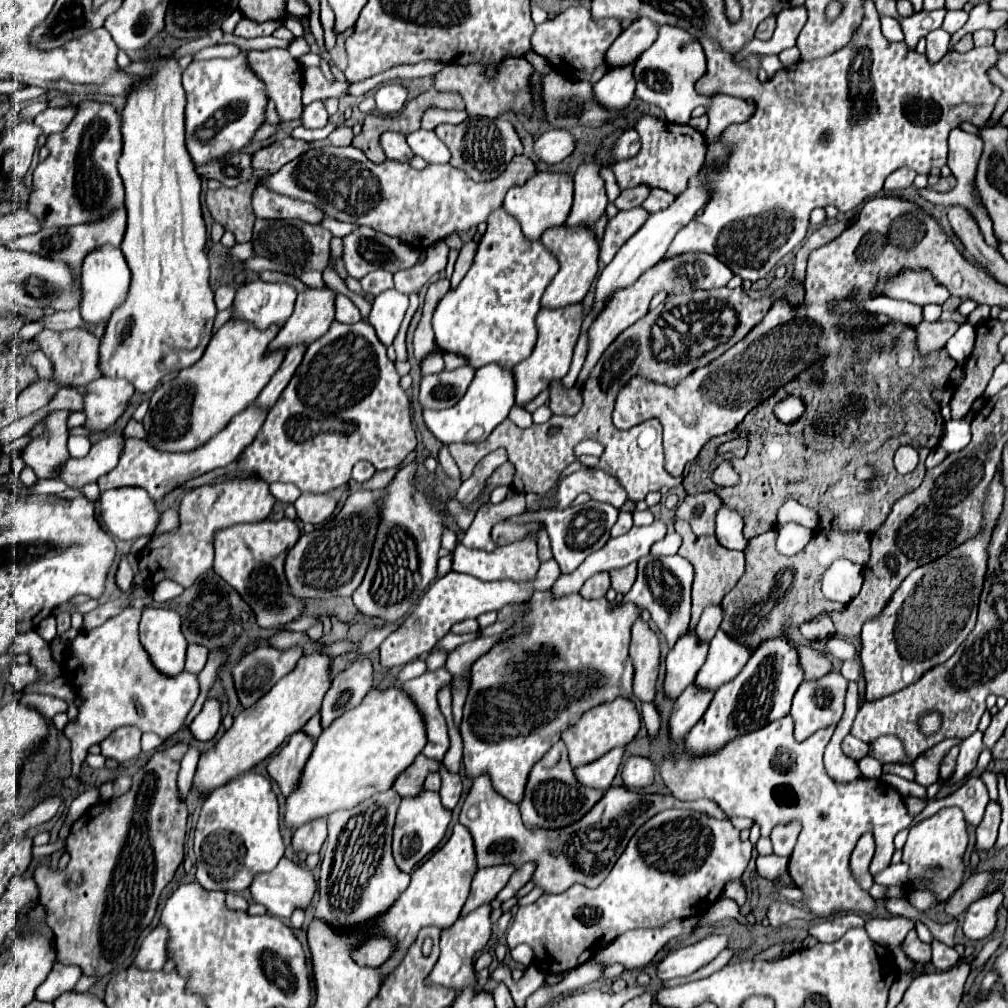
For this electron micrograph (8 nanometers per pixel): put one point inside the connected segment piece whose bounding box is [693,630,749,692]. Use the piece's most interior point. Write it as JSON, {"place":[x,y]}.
{"place":[726,657]}

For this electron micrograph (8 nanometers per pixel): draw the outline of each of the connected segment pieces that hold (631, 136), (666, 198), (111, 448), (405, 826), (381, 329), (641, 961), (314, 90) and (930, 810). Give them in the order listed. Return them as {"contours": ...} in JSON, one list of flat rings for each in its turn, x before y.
{"contours":[[[627,128,613,144,611,148,611,156,615,160,625,160,625,158,631,158,639,152,641,148,641,142,639,142,639,134,633,130,633,128]],[[657,188,657,190,651,190,649,198,643,202,643,208,645,208,645,210,649,210,651,214,655,214,655,212,659,212,659,210,669,208,669,206,673,204,673,200,675,200,675,198,677,198,677,196,671,196,669,192,665,192,665,190]],[[101,438,91,446,87,456,69,458,65,464,61,464,61,476,57,478,63,480,69,488,81,490,83,486,95,482,99,476,111,472,117,466,121,448,121,438]],[[423,788,423,792,417,792,417,796,401,798,393,830,393,856,397,866,403,872,411,872,431,850,437,848,437,844,445,836,449,822,451,822,451,810,443,806,439,792]],[[395,288,383,290,375,300,373,300,373,310,369,314,369,322,373,324,379,340,389,346,399,330,399,324,403,320,403,314,407,310,407,296,401,296]],[[697,917,673,920,657,930,633,930,621,934,613,944,609,944,595,960,607,968,611,964,623,964,623,968,643,968,653,956,675,936,691,933,697,923]],[[307,68,305,70,305,86,303,86,303,106,315,102,315,100,323,100,323,98,341,98,347,96,351,82,335,82,331,84,323,72,319,68]],[[969,776,965,780,965,784,961,788,957,788,953,794,945,796,945,798,935,798,927,804,927,808,913,820,913,824,917,824,919,820,927,818,927,816,933,816,937,810,945,808,945,806,957,806,963,810,965,814,965,820,973,826,977,826,983,818,983,812,985,812,985,806,989,802,989,794,987,794,987,788,985,784,981,782,981,778,975,778,975,776]]]}

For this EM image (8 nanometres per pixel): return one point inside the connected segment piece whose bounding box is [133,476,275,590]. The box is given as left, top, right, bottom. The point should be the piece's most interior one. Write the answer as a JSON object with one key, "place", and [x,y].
{"place":[183,555]}

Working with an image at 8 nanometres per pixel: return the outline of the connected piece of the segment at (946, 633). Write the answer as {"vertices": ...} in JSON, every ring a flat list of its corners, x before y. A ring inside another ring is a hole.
{"vertices":[[997,474,993,478,989,496,985,500,985,522,979,536,967,540,963,546,951,550,939,560,915,568,895,590,895,596,891,596,881,616,871,618,863,624,861,660,865,666,867,700,877,700,879,696,899,692,905,686,917,682,927,670,951,658,953,652,969,636,969,632,975,626,977,602,983,590,983,576,987,566,985,548,1001,514,1001,506,1003,506,1003,484,1001,476],[923,608,935,608,937,616,929,616,925,622,921,622,913,614,919,614,919,610]]}

